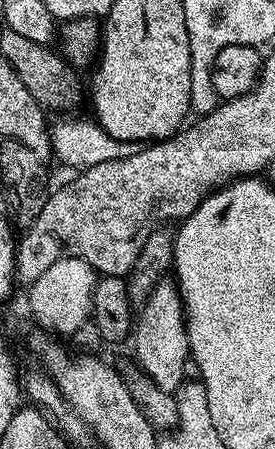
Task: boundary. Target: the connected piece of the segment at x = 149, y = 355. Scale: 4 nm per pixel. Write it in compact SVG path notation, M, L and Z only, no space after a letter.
M163 281L156 285L156 289L152 289L152 297L148 297L148 301L140 309L140 314L137 316L136 322L132 328L132 344L134 343L134 355L138 358L137 366L140 371L148 376L156 386L162 391L169 391L171 393L177 392L182 387L186 375L186 363L188 367L188 360L190 359L190 342L188 341L188 333L186 332L186 310L182 308L182 294L178 291L178 284L174 281Z

